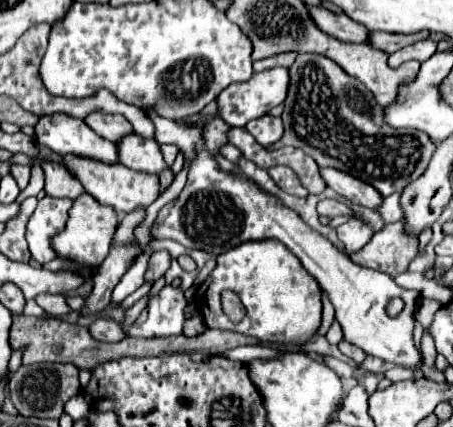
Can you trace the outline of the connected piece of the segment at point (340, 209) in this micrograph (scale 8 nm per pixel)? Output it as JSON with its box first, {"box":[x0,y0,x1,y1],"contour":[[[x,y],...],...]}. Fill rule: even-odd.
{"box":[317,199,357,217],"contour":[[[323,199],[323,201],[319,201],[317,209],[319,209],[319,215],[325,215],[325,217],[337,217],[337,215],[357,217],[345,203],[335,201],[335,199]]]}

